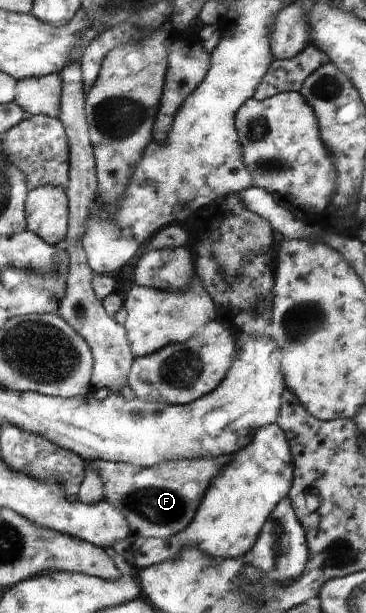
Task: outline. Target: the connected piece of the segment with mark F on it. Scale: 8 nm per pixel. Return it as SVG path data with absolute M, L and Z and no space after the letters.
M231 455L163 461L152 467L130 463L94 460L87 467L94 469L103 483L104 499L127 518L130 535L137 537L166 539L175 536L195 519L199 505L203 503L212 481L220 476L222 469L230 463Z

